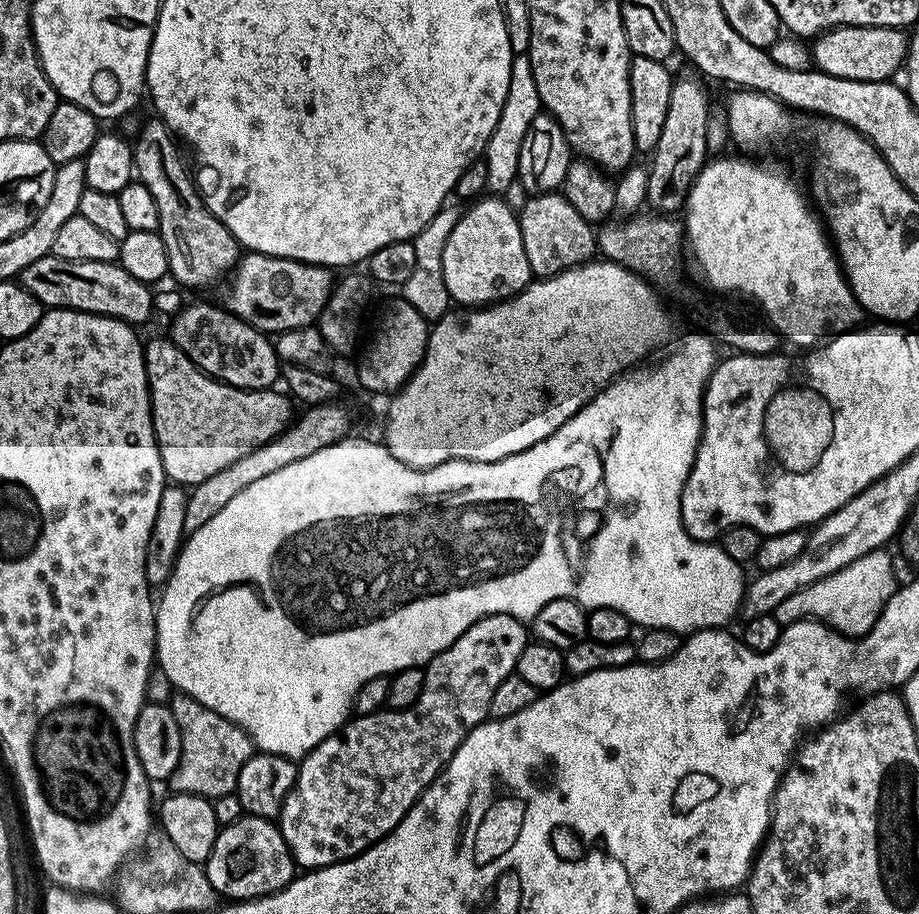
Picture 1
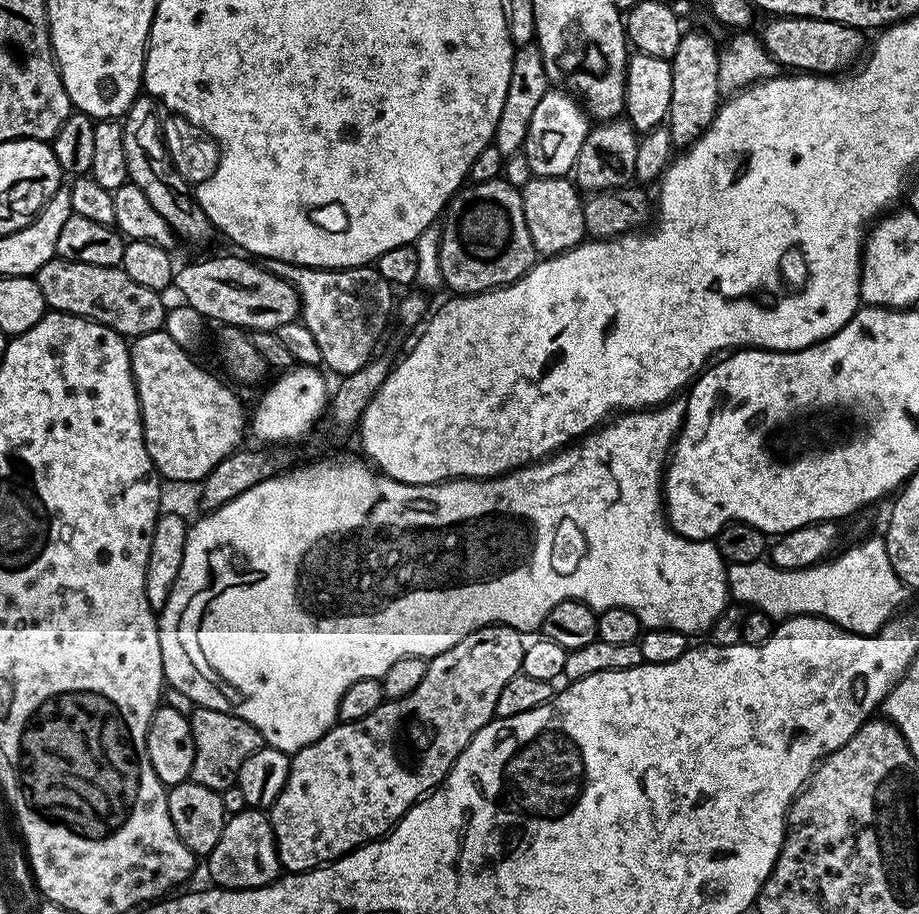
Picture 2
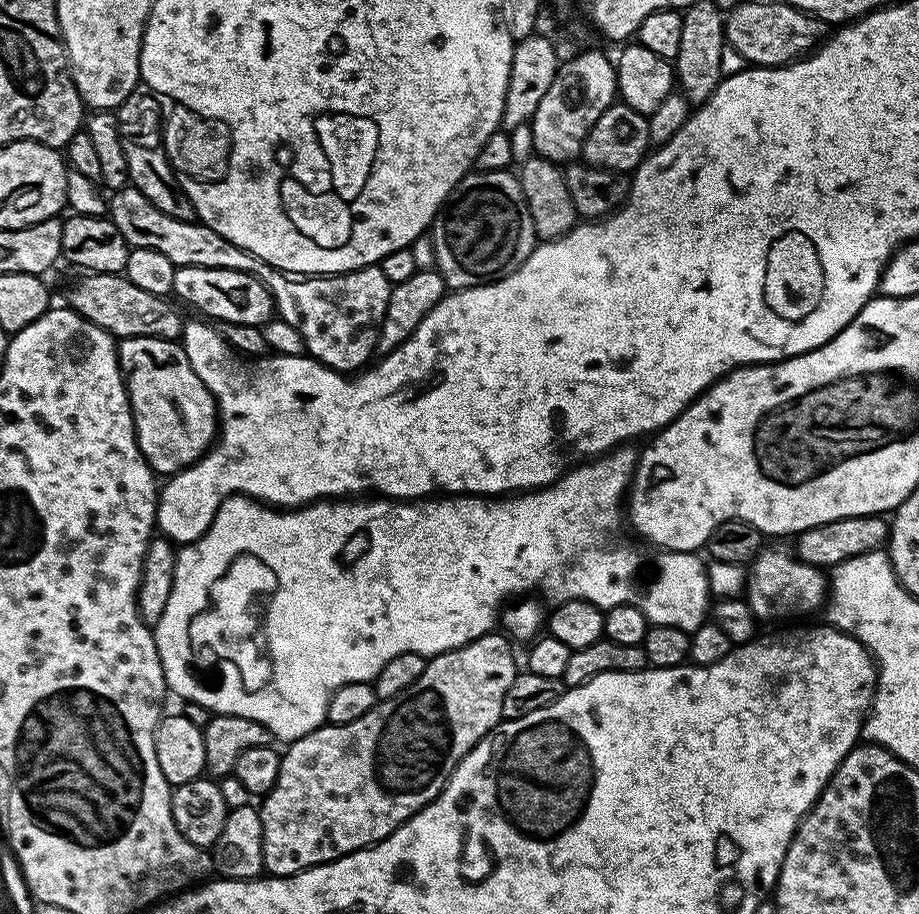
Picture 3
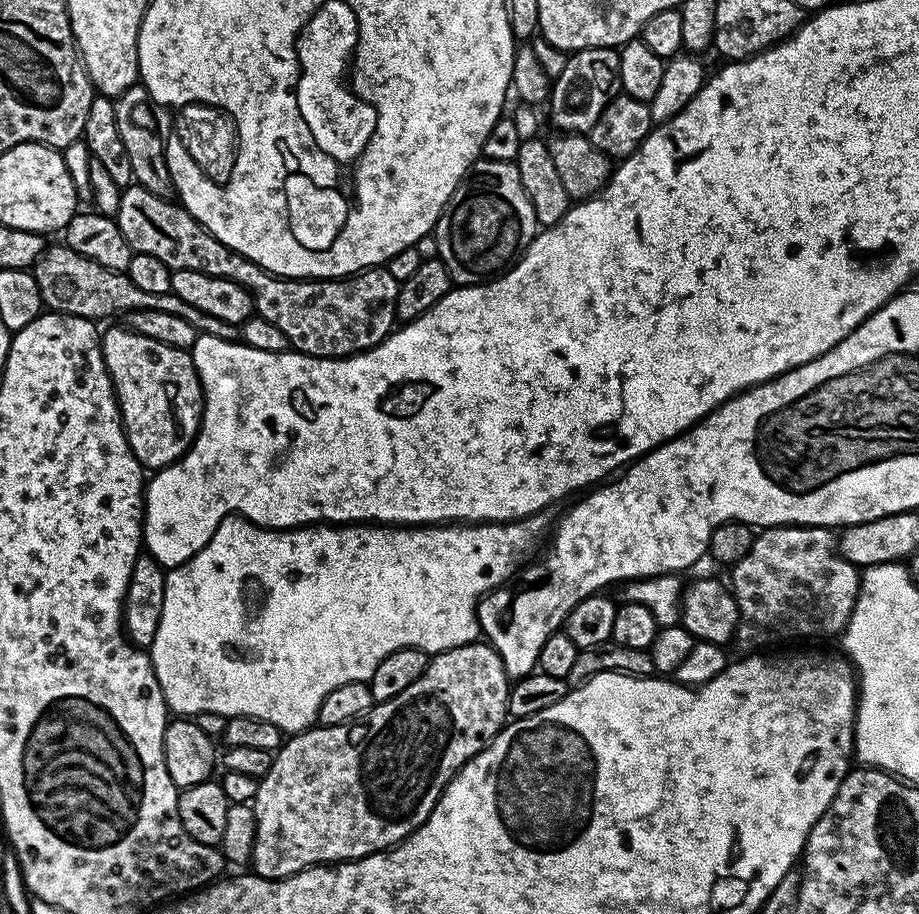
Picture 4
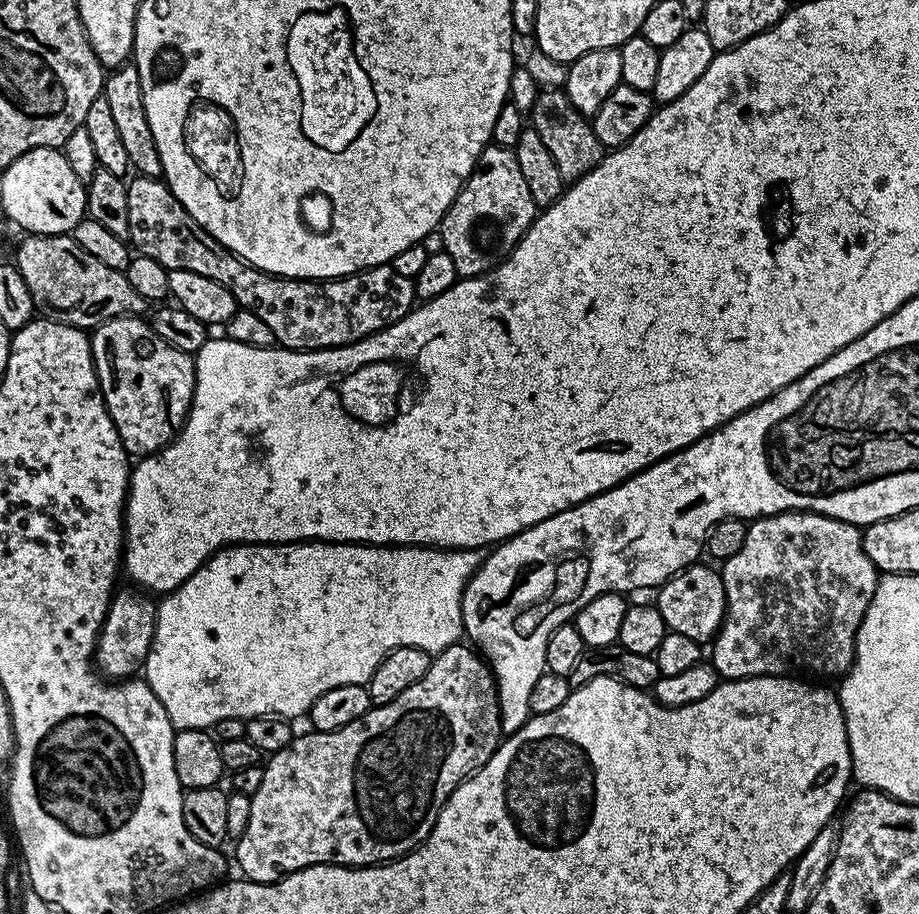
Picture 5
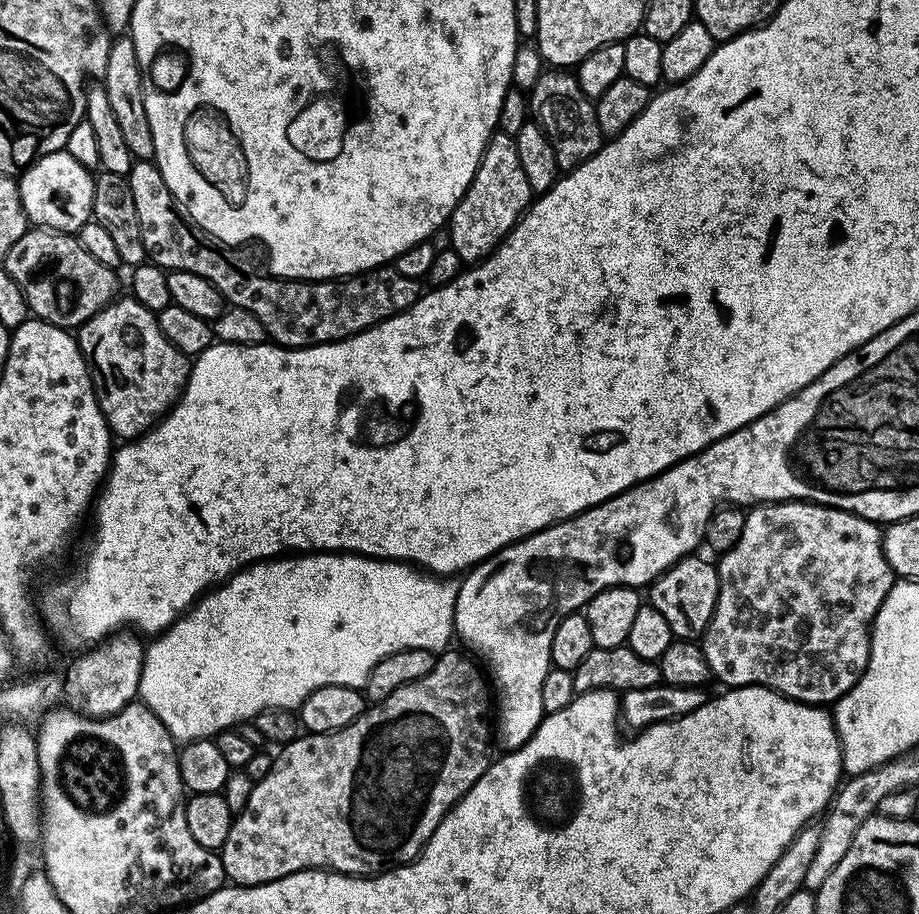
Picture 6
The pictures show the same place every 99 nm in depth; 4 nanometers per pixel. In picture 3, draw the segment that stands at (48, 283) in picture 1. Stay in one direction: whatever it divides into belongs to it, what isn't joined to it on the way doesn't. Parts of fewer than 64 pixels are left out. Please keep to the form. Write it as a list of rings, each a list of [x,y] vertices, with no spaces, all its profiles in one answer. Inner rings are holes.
[[[93,272],[81,275],[80,284],[68,292],[67,307],[73,308],[79,316],[104,328],[114,338],[125,340],[131,336],[149,336],[163,340],[179,341],[184,332],[185,317],[180,317],[163,296],[149,294],[134,286],[128,277],[115,272]]]

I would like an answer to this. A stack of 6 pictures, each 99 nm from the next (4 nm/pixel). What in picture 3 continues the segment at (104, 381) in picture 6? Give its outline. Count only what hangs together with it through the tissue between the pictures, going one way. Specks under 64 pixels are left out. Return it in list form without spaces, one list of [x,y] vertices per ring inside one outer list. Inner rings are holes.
[[[131,336],[119,341],[118,351],[144,461],[156,474],[175,474],[188,468],[212,447],[218,435],[216,400],[202,378],[194,374],[186,350],[177,341]]]

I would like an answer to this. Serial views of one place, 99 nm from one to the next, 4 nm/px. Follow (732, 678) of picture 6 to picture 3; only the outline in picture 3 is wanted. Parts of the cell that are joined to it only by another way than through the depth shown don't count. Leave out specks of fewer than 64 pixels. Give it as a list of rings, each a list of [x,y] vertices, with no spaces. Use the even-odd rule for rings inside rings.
[[[765,546],[760,549],[746,568],[746,599],[750,610],[756,615],[757,621],[764,620],[792,620],[795,616],[808,616],[825,607],[830,595],[830,580],[821,569],[810,566],[796,557],[795,551],[784,548]]]

